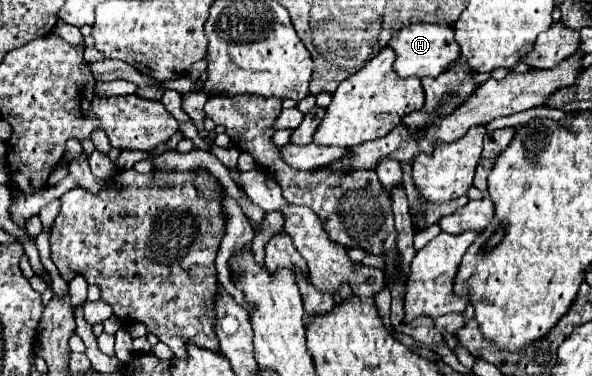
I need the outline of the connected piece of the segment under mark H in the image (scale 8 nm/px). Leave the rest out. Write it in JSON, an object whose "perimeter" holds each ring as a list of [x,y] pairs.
{"perimeter":[[[418,23],[402,27],[392,35],[388,47],[396,53],[394,73],[398,77],[438,77],[448,67],[448,63],[452,63],[460,55],[460,47],[454,39],[454,29],[448,25]]]}

